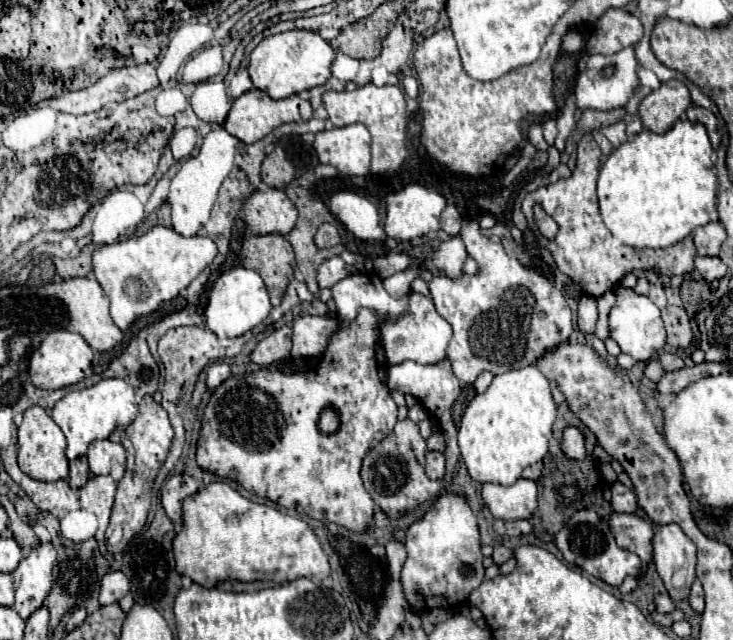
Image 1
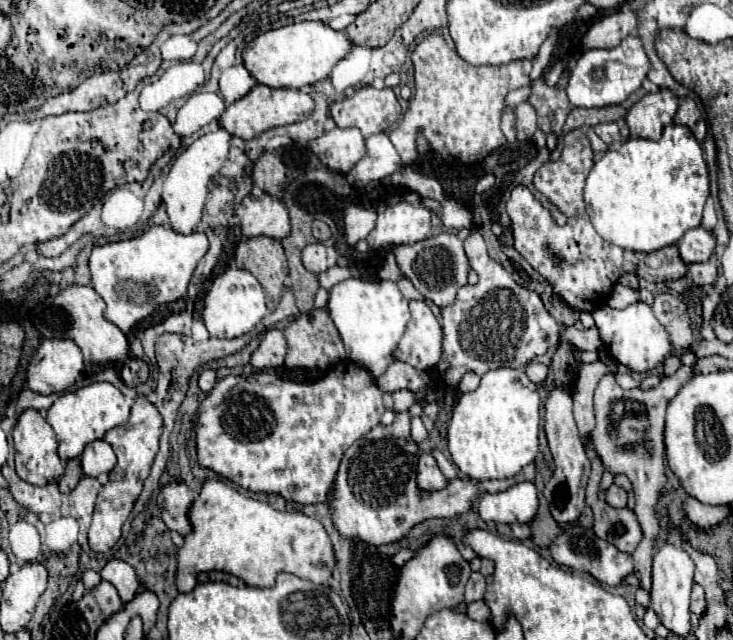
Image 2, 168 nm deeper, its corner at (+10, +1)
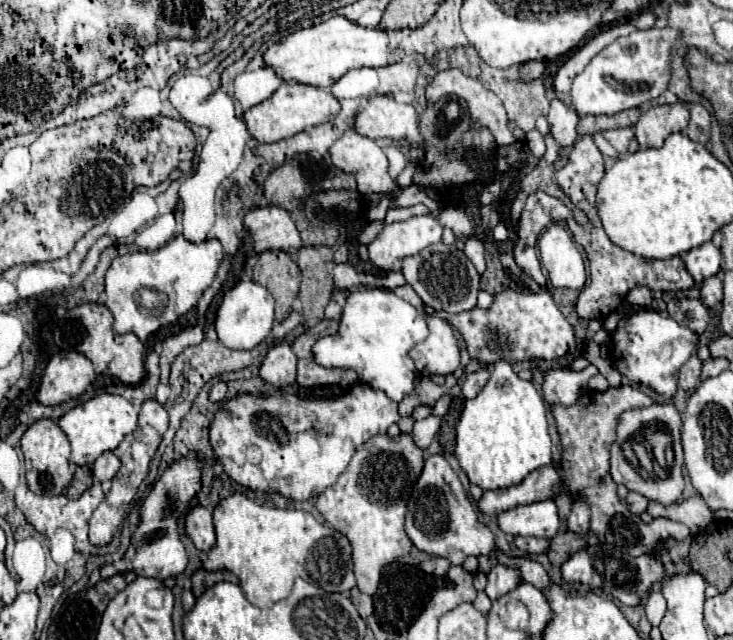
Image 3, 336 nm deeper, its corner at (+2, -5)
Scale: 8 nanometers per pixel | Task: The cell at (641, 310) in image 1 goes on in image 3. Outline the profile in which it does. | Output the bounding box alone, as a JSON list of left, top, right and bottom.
[612,310,698,398]

